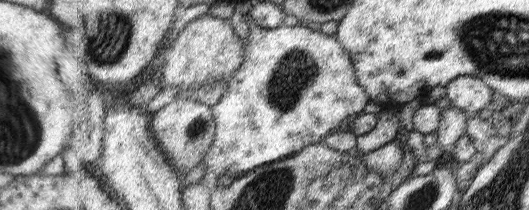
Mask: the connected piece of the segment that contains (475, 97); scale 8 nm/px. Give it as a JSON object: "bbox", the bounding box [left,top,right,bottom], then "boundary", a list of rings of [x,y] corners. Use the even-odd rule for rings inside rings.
{"bbox":[447,76,495,116],"boundary":[[[461,76],[447,87],[447,97],[471,116],[493,106],[495,93],[483,78],[477,76]]]}

